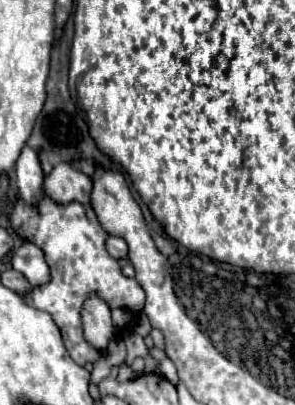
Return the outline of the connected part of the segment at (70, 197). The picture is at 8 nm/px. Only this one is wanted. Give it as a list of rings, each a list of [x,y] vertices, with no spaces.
[[[56,164],[52,174],[44,180],[44,190],[56,204],[90,204],[90,178],[70,164]]]

